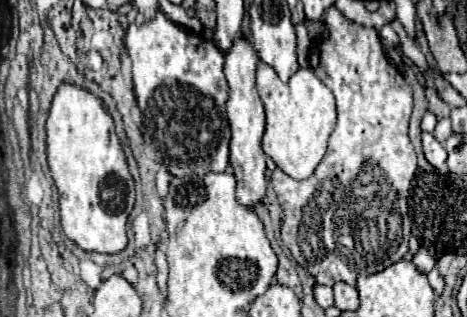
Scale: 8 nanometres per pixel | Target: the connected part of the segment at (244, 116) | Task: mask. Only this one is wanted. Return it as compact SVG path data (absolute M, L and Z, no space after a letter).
M236 40L232 50L226 54L224 74L230 84L228 98L228 124L232 130L230 140L230 166L238 180L236 198L242 206L256 208L266 196L266 156L262 152L262 136L264 136L264 108L256 90L256 66L258 54L246 40Z

